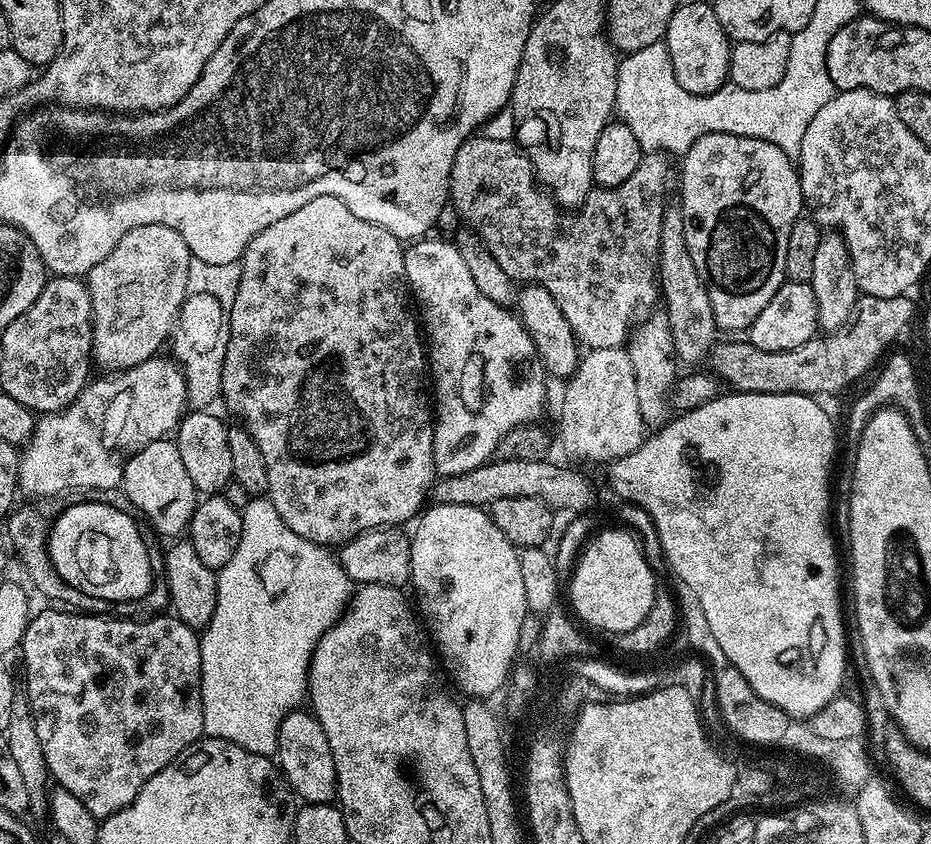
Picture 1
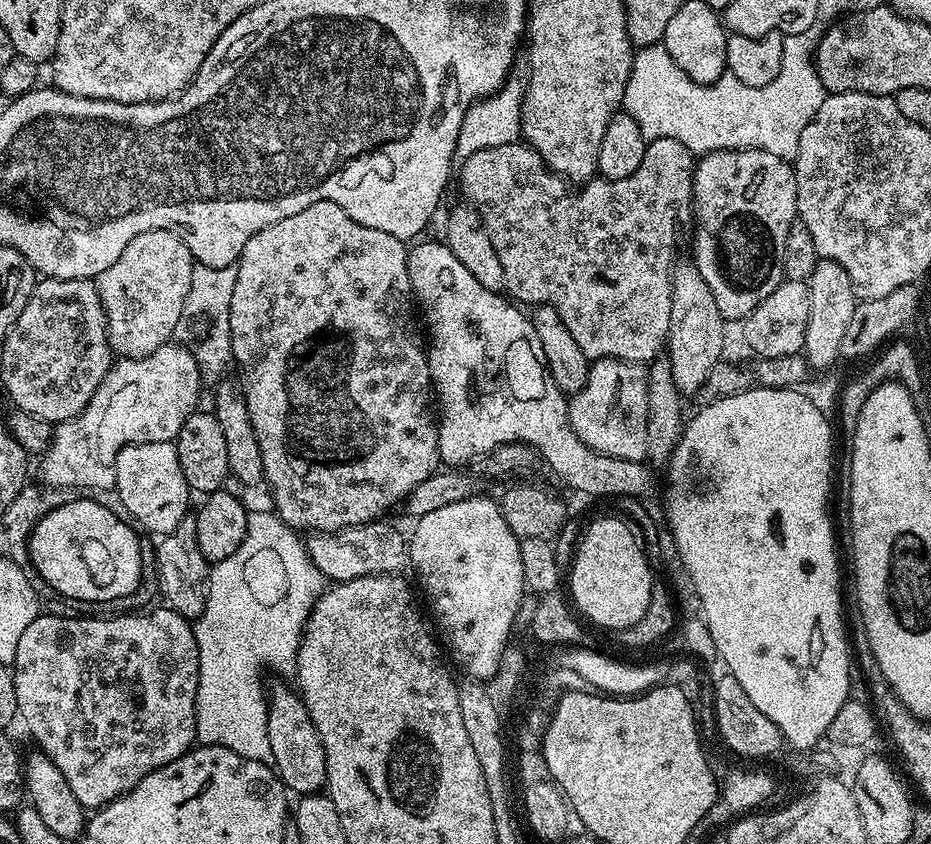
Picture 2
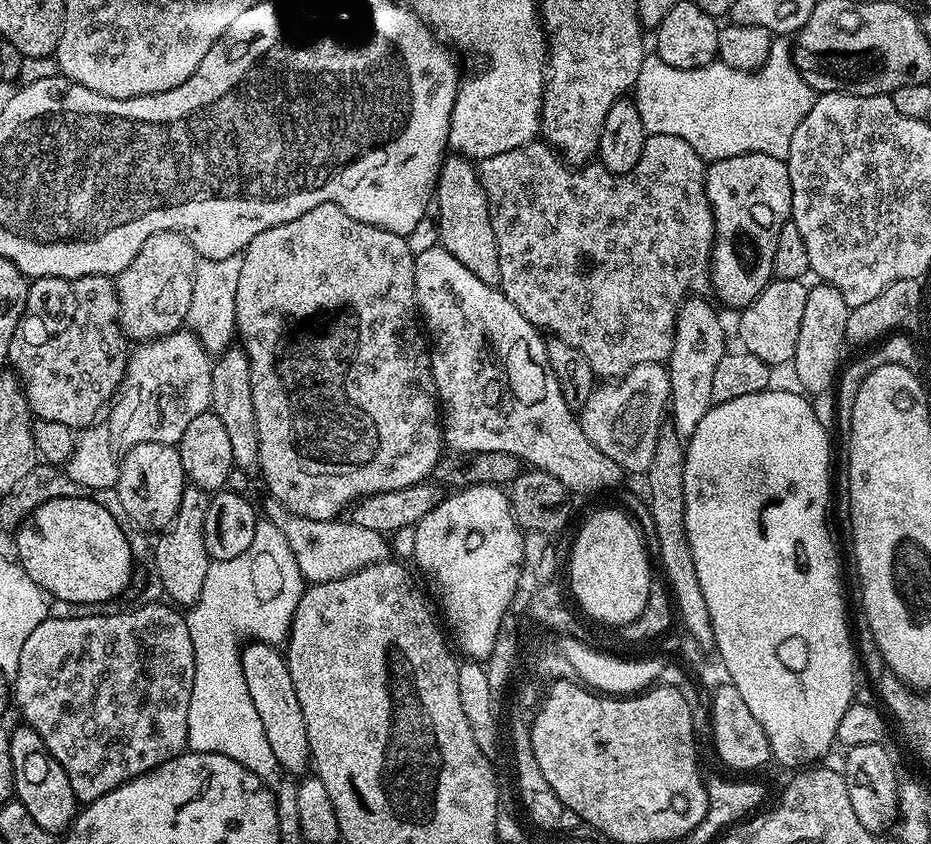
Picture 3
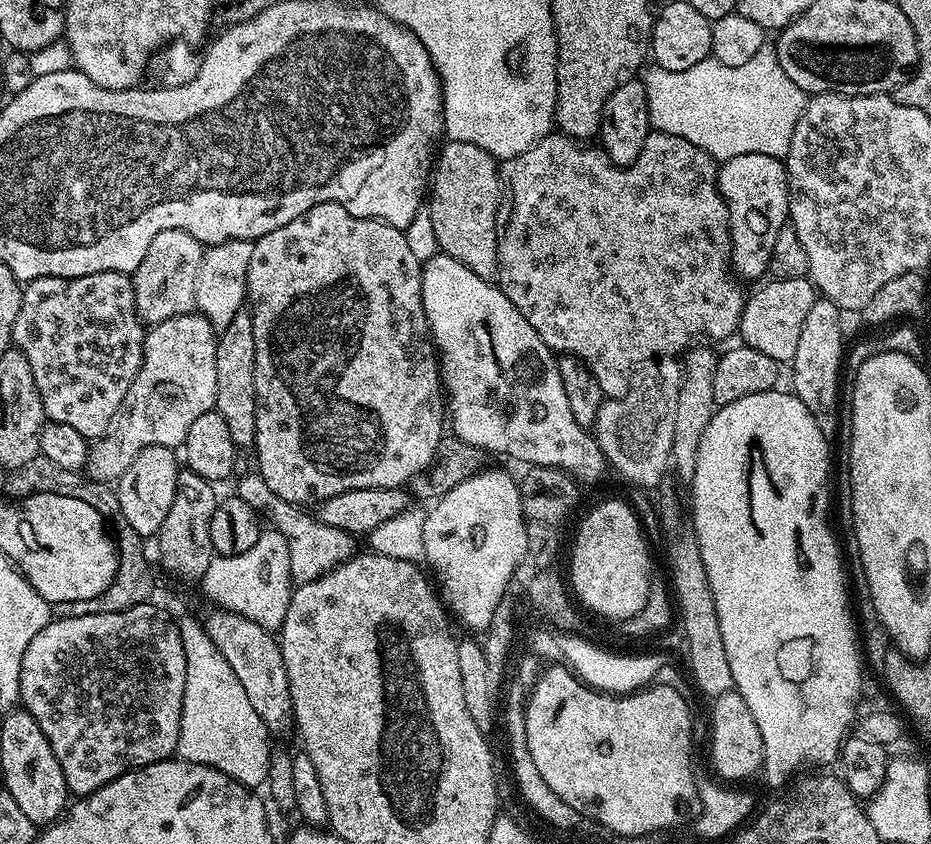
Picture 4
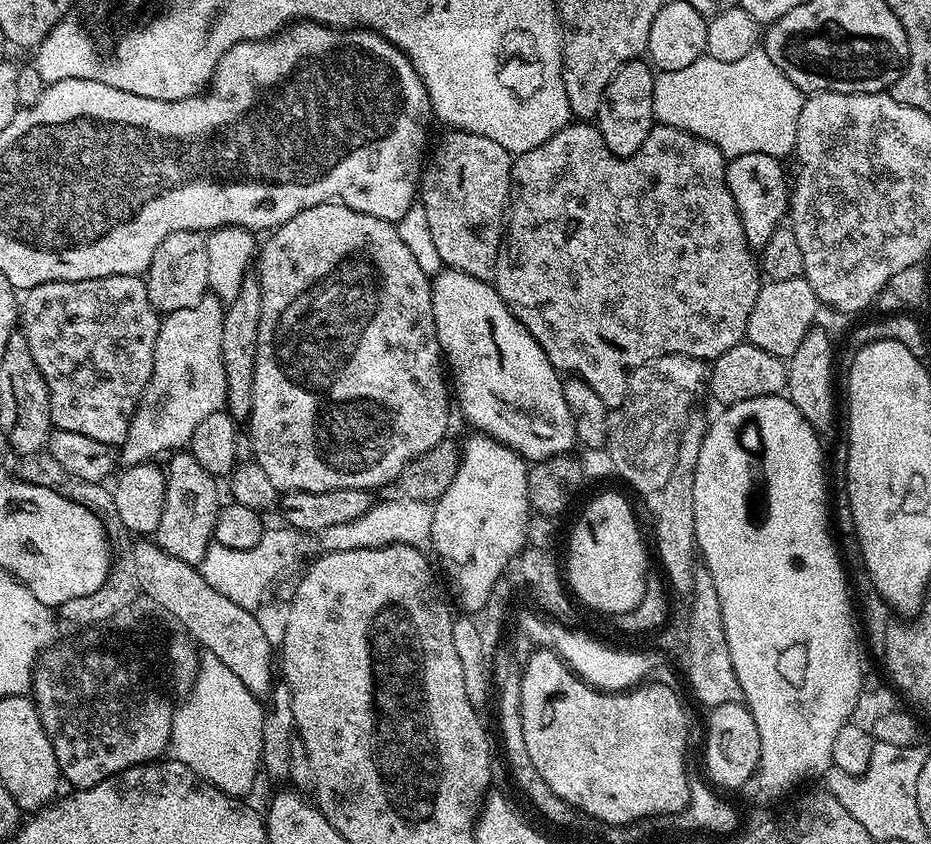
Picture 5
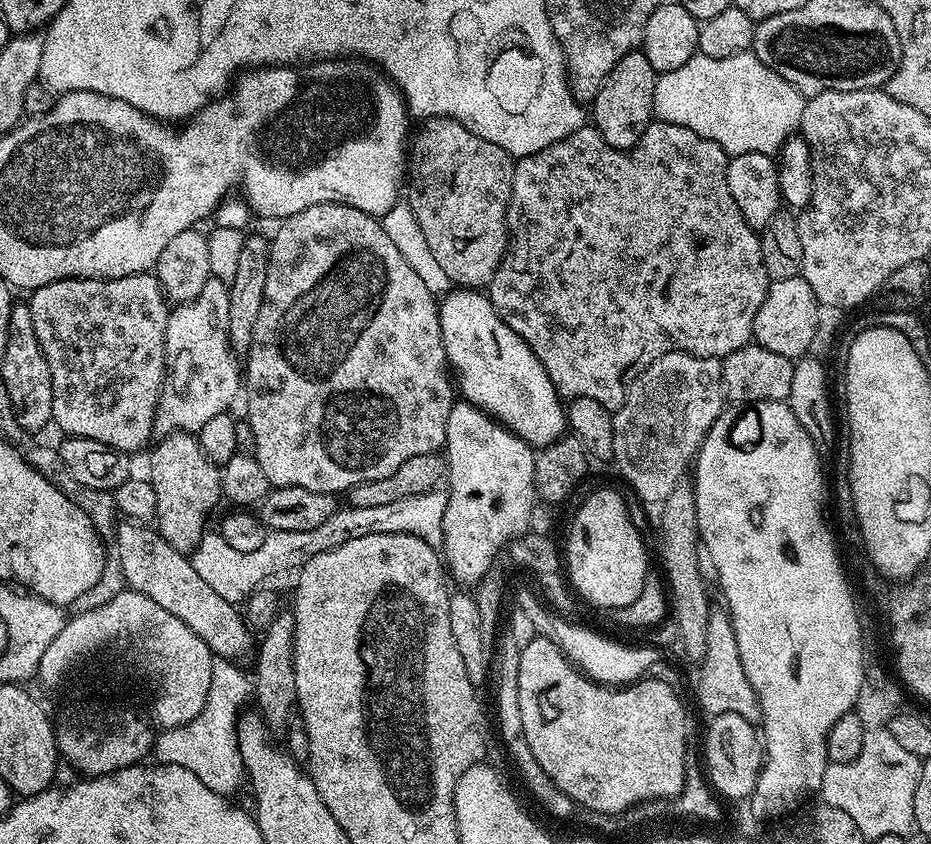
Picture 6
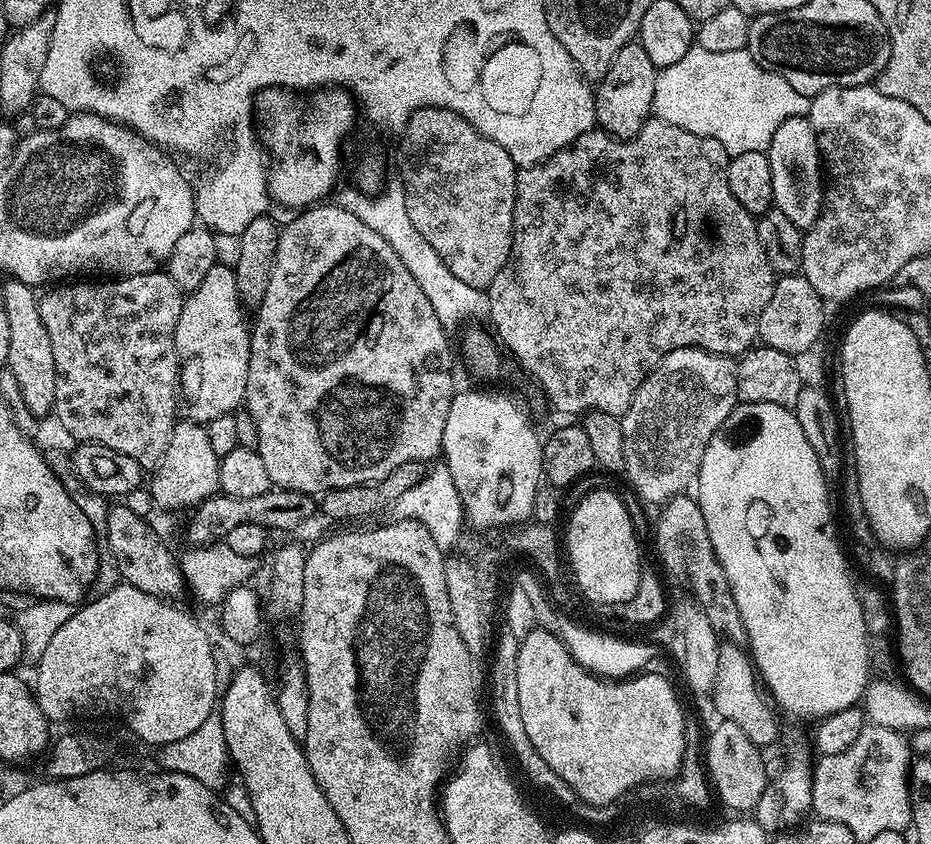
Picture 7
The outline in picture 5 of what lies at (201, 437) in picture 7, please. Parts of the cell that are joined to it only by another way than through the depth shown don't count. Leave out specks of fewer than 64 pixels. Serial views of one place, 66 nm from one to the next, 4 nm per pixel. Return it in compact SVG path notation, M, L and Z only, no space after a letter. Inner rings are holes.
M187 450L173 451L167 460L164 474L166 498L162 506L162 522L158 522L154 542L166 554L187 564L199 566L216 535L216 519L222 507L220 492L216 489L218 480Z

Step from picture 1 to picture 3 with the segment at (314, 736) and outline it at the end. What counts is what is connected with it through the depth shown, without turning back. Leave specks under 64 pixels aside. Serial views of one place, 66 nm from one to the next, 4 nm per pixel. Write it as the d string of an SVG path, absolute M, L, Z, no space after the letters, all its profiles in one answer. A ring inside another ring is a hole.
M248 642L240 653L240 665L250 702L254 702L254 710L258 710L262 730L266 730L266 742L270 742L270 750L274 750L277 765L285 768L289 777L303 777L309 771L312 751L306 738L306 718L302 718L298 694L294 694L294 682L290 682L285 653L272 644Z

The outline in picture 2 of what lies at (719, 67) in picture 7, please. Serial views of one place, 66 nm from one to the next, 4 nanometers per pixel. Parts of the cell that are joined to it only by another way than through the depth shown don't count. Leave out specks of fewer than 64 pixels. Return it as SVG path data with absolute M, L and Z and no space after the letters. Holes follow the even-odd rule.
M808 34L798 36L785 35L782 46L782 66L774 82L761 88L746 86L731 78L721 78L713 84L699 84L676 65L674 58L664 49L663 43L651 44L645 48L636 48L632 57L632 69L626 89L626 110L638 122L645 141L658 138L674 138L682 142L686 150L694 154L717 152L718 150L766 150L766 154L778 154L778 158L792 162L798 154L798 138L802 130L810 126L818 106L822 106L825 90L816 73L814 63L814 40Z

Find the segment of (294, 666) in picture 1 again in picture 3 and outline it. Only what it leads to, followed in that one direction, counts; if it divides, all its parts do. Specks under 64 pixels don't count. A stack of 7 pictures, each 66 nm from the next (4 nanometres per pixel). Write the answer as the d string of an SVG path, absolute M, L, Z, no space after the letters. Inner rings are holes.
M267 522L257 523L254 542L250 542L250 547L252 552L248 552L248 556L252 556L252 560L244 560L244 555L238 554L238 558L211 561L206 570L206 582L202 582L202 594L198 594L198 602L194 602L187 609L184 621L190 630L190 643L194 646L194 690L190 690L190 714L186 714L186 726L188 727L188 748L191 751L205 752L206 754L224 754L226 758L232 758L234 762L246 766L246 770L258 774L262 778L268 778L272 771L277 771L278 765L274 758L274 750L270 750L270 742L266 742L266 730L262 730L258 710L254 710L254 702L250 702L250 694L246 690L246 682L240 665L240 653L242 645L248 641L275 646L283 645L287 641L288 631L292 629L294 610L302 598L306 581L303 574L298 570L298 562L294 562L294 554L290 554L290 542L286 542L286 538L282 538L282 530L278 530L278 526Z

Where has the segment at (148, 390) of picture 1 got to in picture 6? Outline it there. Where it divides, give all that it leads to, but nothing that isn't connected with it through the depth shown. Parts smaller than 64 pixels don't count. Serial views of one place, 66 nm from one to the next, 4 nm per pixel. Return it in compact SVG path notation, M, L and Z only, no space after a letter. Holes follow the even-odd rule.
M209 278L206 286L202 286L202 294L185 304L177 304L168 313L166 322L166 375L164 389L160 392L160 401L156 407L155 431L161 437L171 432L199 433L210 418L228 412L235 402L236 395L242 392L242 368L228 344L230 330L230 294L228 284L223 280Z

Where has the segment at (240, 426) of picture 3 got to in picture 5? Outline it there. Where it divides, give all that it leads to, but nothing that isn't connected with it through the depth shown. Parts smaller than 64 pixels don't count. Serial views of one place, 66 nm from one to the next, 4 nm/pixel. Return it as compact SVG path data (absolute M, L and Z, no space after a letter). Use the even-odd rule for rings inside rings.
M256 274L245 276L234 299L227 301L222 318L222 366L226 370L226 411L237 422L252 415L254 394L254 362L258 342L258 322L262 318L262 288Z

